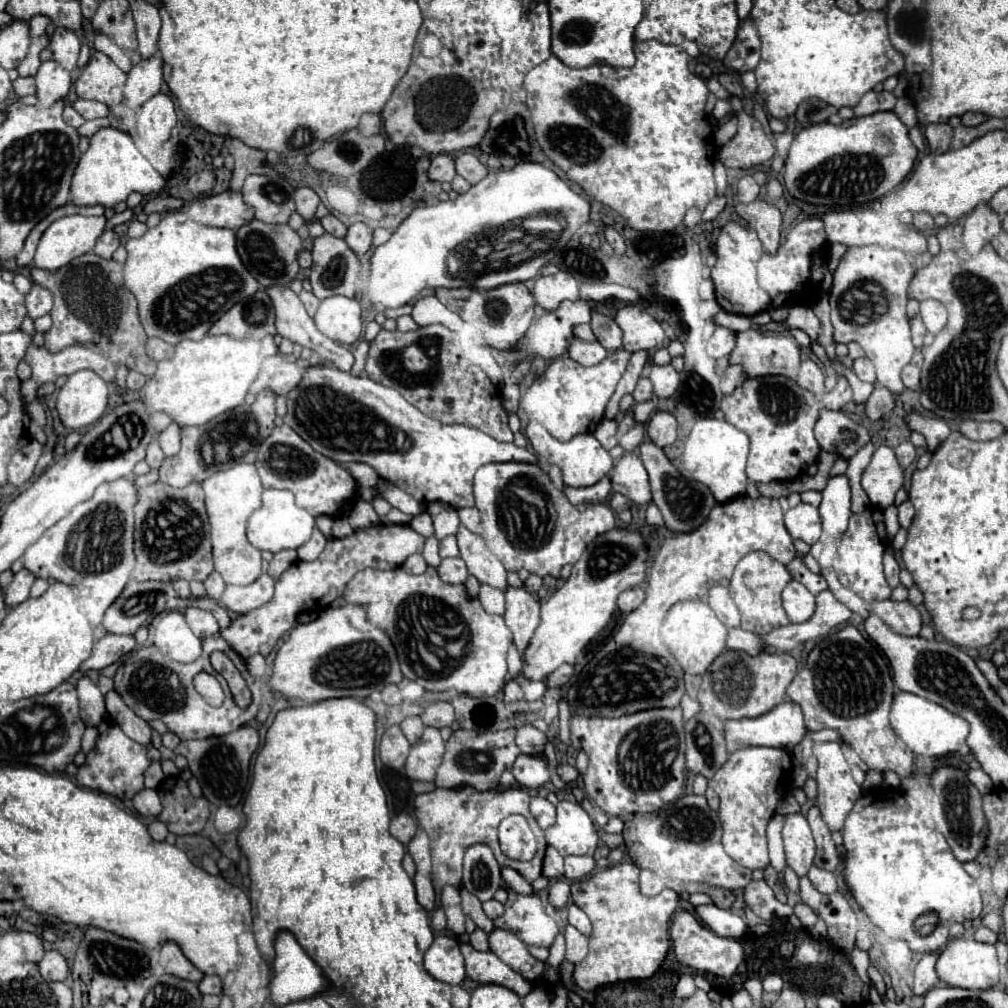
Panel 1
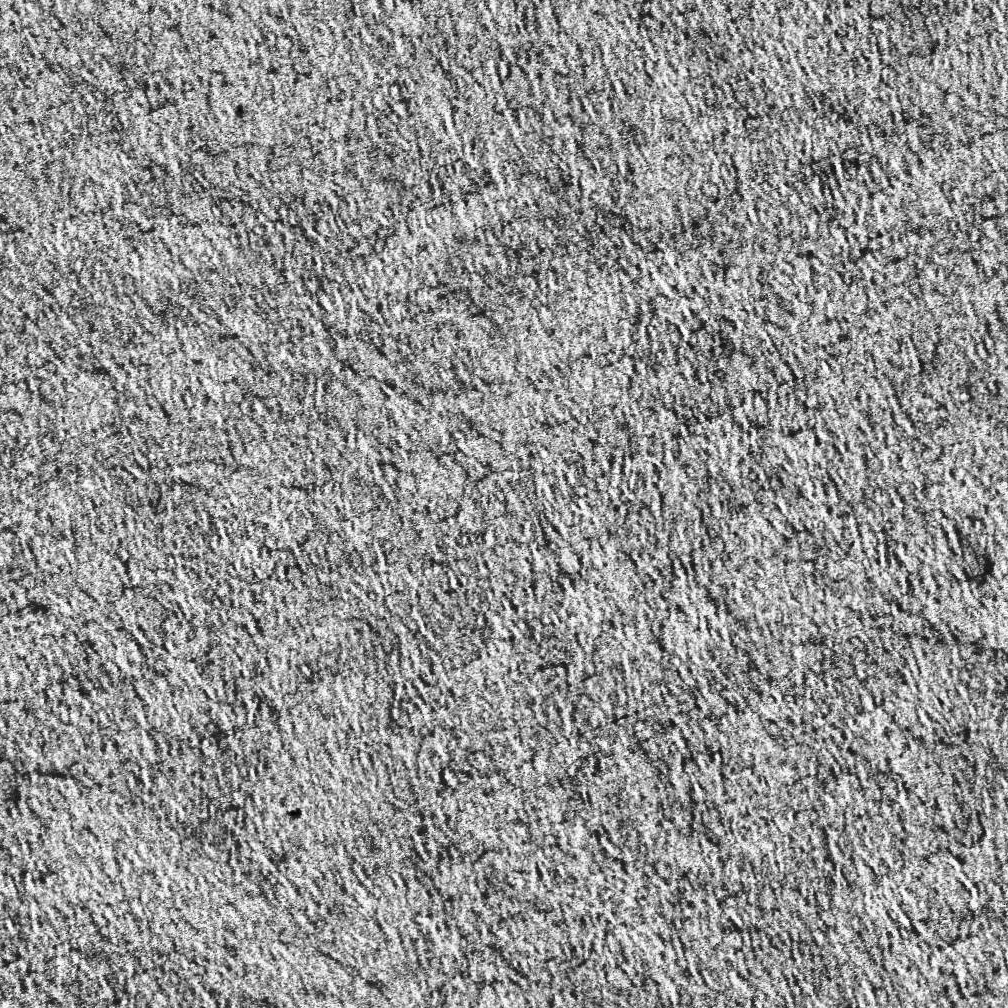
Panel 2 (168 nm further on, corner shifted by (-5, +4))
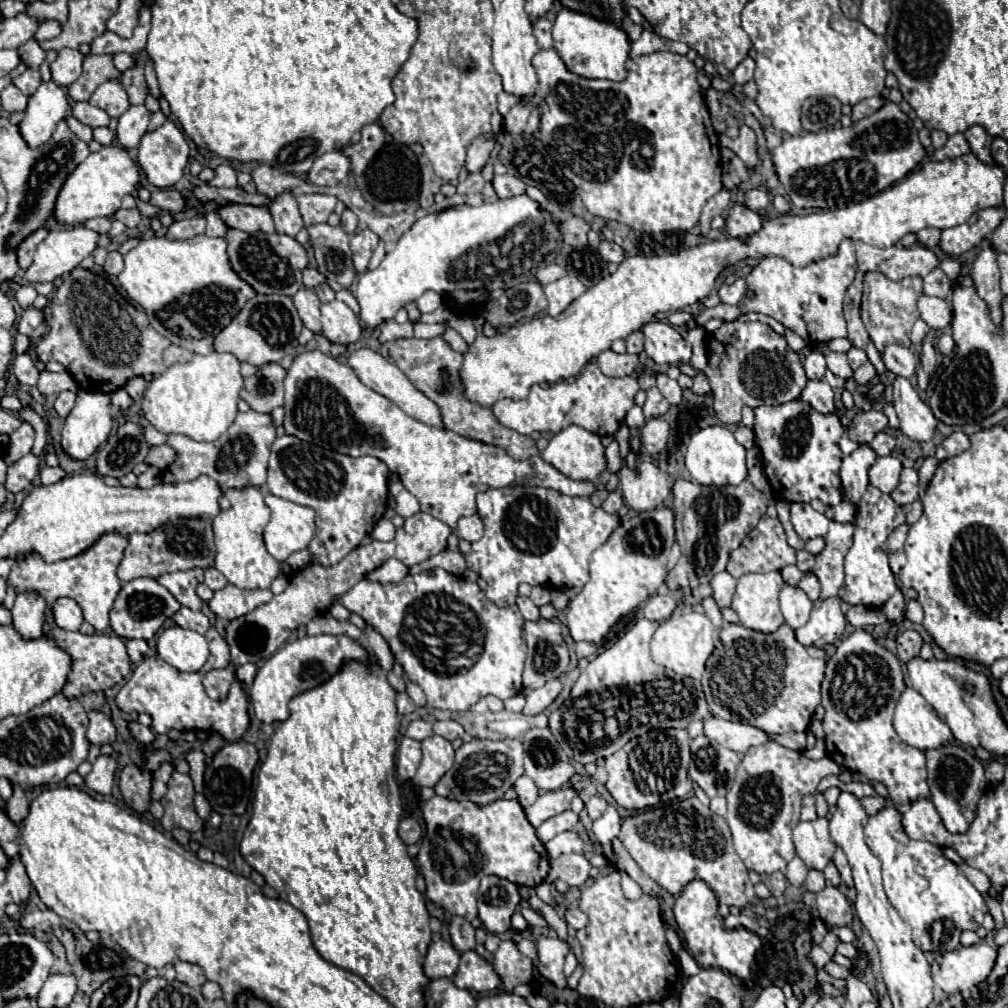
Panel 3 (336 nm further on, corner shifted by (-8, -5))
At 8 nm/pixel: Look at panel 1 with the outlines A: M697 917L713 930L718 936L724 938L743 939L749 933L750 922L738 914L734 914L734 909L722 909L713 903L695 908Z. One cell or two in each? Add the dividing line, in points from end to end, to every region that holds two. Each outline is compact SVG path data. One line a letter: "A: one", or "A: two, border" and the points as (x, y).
A: one

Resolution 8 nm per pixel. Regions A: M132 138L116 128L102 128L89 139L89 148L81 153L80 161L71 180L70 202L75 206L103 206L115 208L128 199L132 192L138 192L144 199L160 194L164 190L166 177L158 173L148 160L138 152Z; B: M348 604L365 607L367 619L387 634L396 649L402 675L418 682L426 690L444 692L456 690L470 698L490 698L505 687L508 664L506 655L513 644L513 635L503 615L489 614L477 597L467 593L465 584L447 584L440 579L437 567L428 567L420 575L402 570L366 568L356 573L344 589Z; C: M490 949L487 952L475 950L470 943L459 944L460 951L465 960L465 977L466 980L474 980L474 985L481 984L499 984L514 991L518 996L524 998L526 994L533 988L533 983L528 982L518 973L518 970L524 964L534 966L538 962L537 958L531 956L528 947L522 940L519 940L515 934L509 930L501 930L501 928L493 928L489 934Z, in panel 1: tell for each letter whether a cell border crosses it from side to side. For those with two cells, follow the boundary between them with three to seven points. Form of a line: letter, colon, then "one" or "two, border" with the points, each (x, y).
A: one
B: one
C: two, border (489, 951), (493, 951), (517, 972)

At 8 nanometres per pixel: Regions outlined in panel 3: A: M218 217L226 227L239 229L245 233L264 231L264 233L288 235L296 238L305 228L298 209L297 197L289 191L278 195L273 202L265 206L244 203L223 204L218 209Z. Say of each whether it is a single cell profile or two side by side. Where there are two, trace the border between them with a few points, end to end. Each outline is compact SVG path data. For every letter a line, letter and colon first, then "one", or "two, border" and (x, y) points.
A: two, border (264, 206), (269, 210), (276, 231)

